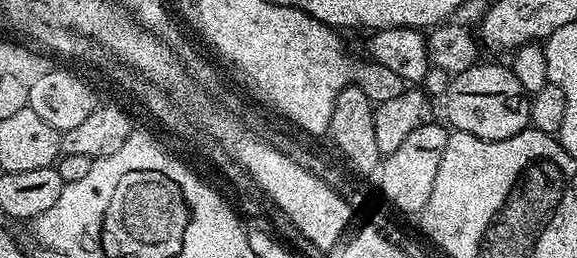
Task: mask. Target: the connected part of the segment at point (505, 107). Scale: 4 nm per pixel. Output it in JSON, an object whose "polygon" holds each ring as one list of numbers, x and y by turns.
{"polygon":[[476,62,469,70,450,77,447,88,447,120,454,131,473,134,482,140,508,140,513,134,523,131,531,123,531,98,529,93,517,82,510,67,499,64]]}

